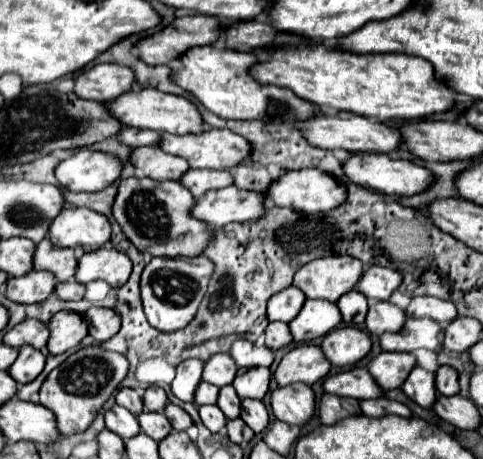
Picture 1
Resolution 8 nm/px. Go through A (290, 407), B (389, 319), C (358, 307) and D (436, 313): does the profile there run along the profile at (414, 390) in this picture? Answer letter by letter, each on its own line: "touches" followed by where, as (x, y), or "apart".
A: apart
B: apart
C: apart
D: apart

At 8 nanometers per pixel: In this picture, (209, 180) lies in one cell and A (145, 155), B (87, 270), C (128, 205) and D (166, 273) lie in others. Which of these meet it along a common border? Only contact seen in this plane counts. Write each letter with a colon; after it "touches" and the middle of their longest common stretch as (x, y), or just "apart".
A: touches (182, 174)
B: apart
C: touches (187, 189)
D: apart

